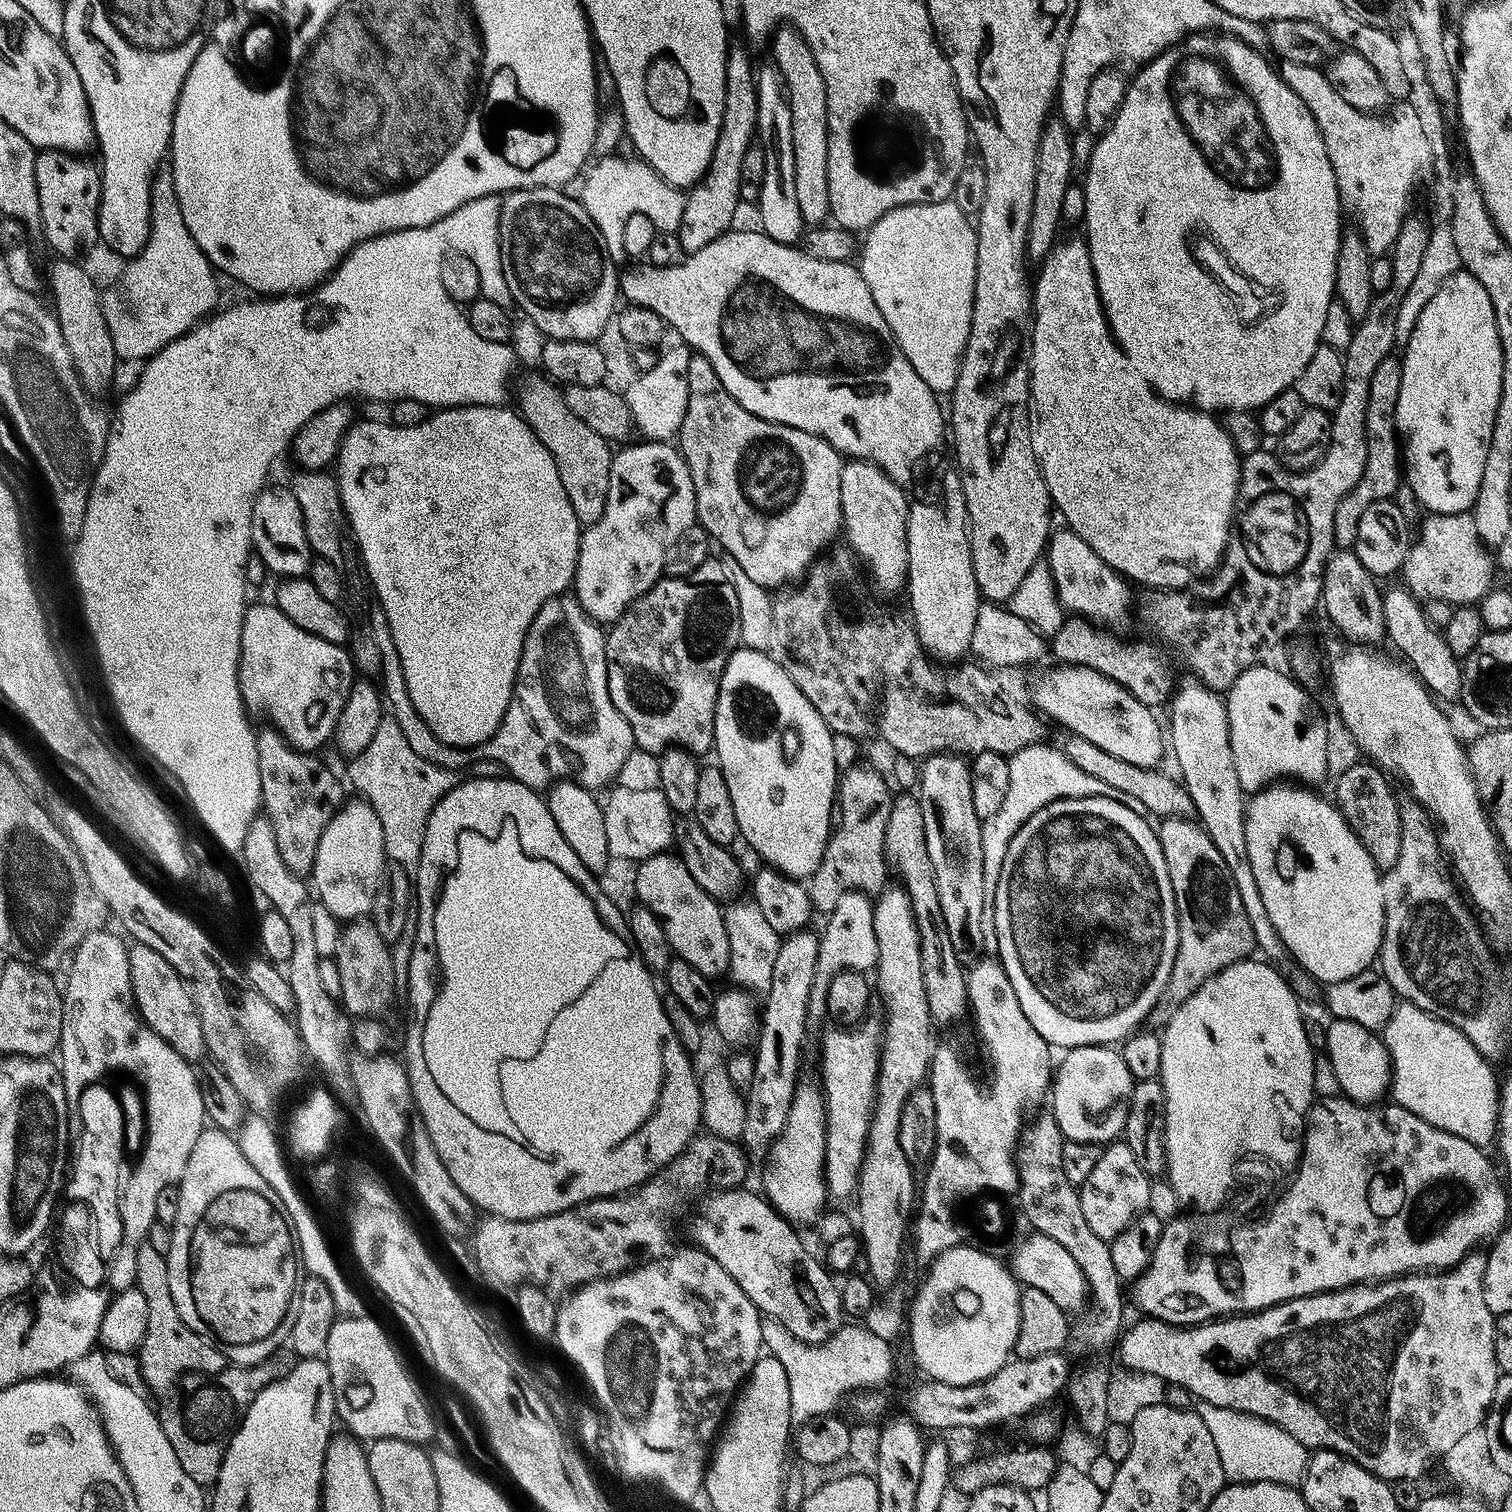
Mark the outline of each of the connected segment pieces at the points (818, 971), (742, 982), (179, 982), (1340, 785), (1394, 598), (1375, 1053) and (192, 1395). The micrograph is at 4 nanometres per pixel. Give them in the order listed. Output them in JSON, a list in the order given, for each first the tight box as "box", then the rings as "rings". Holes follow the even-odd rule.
[{"box":[808,892,878,1026],"rings":[[[847,892],[838,906],[827,913],[824,932],[819,933],[818,966],[814,970],[814,986],[810,986],[808,1003],[809,1025],[816,1026],[820,1019],[828,1016],[826,994],[830,982],[840,972],[871,973],[878,962],[878,938],[874,938],[874,900],[864,892]]]},{"box":[723,898,781,994],"rings":[[[740,898],[723,909],[726,938],[728,939],[728,971],[731,983],[746,992],[763,994],[770,990],[771,975],[774,974],[775,959],[781,949],[781,933],[774,930],[762,910],[751,899]]]},{"box":[128,943,205,1062],"rings":[[[133,943],[128,950],[130,962],[130,982],[132,983],[132,998],[134,1007],[140,1014],[141,1020],[148,1025],[154,1034],[158,1034],[182,1059],[196,1062],[205,1055],[204,1035],[200,1019],[196,1013],[196,1004],[192,993],[180,975],[150,946]]]},{"box":[1334,762,1402,870],"rings":[[[1359,762],[1350,770],[1335,779],[1336,796],[1334,803],[1342,818],[1354,830],[1358,842],[1366,846],[1366,854],[1381,870],[1387,870],[1398,862],[1398,853],[1402,850],[1402,818],[1400,817],[1400,800],[1392,793],[1388,785],[1389,777],[1383,768],[1371,762]]]},{"box":[1382,586,1461,701],"rings":[[[1403,586],[1392,588],[1389,592],[1387,589],[1382,597],[1382,618],[1387,643],[1392,643],[1405,656],[1403,659],[1407,667],[1415,672],[1433,697],[1441,701],[1459,701],[1461,661],[1454,654],[1450,654],[1450,648],[1444,641],[1443,631],[1434,627],[1426,618],[1421,601]]]},{"box":[1324,1019,1392,1105],"rings":[[[1333,1019],[1331,1023],[1324,1044],[1328,1047],[1328,1060],[1332,1063],[1336,1084],[1340,1087],[1337,1089],[1359,1104],[1375,1105],[1383,1101],[1392,1082],[1392,1059],[1383,1039],[1366,1026],[1358,1026],[1358,1022]]]},{"box":[158,1372,240,1486],"rings":[[[189,1372],[181,1376],[174,1385],[174,1391],[167,1397],[169,1400],[158,1408],[160,1425],[166,1438],[170,1438],[170,1446],[174,1446],[174,1454],[178,1454],[178,1462],[182,1462],[182,1470],[186,1470],[186,1474],[190,1474],[190,1478],[194,1478],[194,1482],[202,1486],[215,1485],[224,1451],[232,1441],[236,1427],[240,1425],[240,1421],[236,1418],[237,1396],[232,1396],[232,1391],[224,1392],[224,1388],[216,1388],[216,1384],[210,1383],[211,1378],[203,1372]],[[204,1408],[212,1408],[212,1416],[208,1416],[208,1420],[204,1420]]]}]

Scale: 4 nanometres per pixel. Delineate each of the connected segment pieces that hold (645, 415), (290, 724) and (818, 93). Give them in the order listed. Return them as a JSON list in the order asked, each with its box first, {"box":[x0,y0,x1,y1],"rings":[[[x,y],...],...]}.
[{"box":[623,346,694,442],"rings":[[[679,346],[669,352],[661,351],[657,365],[641,371],[632,385],[623,393],[624,401],[632,415],[632,422],[637,433],[641,432],[648,442],[668,442],[679,437],[682,418],[688,405],[688,383],[686,374],[694,355],[691,348]]]},{"box":[238,603,354,754],"rings":[[[249,603],[244,609],[244,617],[242,618],[242,638],[240,639],[240,665],[238,666],[238,682],[240,683],[240,693],[244,699],[244,707],[253,717],[269,716],[271,727],[284,735],[284,739],[296,748],[299,752],[309,754],[315,753],[315,748],[320,748],[324,743],[333,739],[336,727],[338,726],[338,714],[342,714],[342,706],[346,706],[346,698],[350,694],[350,686],[354,679],[354,665],[347,647],[335,644],[334,642],[326,642],[326,638],[318,638],[314,634],[306,634],[306,630],[302,630],[302,626],[294,626],[294,622],[290,622],[290,618],[286,618],[286,614],[282,614],[282,610],[278,610],[275,603],[268,604],[252,604]]]},{"box":[770,27,832,226],"rings":[[[777,27],[770,37],[771,44],[771,63],[780,72],[784,95],[788,97],[790,106],[794,144],[794,187],[798,198],[798,210],[802,214],[805,225],[816,226],[827,221],[832,210],[828,181],[826,82],[822,82],[822,74],[818,70],[818,62],[814,62],[814,54],[810,54],[810,48],[806,46],[795,28]]]}]

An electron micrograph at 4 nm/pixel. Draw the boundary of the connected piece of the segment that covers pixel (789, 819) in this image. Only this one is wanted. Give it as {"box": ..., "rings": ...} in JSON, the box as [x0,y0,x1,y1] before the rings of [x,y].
{"box":[714,647,838,878],"rings":[[[739,647],[726,662],[724,673],[720,679],[718,702],[716,703],[716,717],[714,718],[714,756],[717,756],[718,766],[726,778],[726,787],[730,789],[730,798],[734,802],[734,818],[738,818],[740,827],[739,839],[745,840],[758,855],[764,859],[763,863],[769,868],[784,873],[793,878],[810,878],[818,870],[822,862],[822,854],[828,845],[830,829],[834,824],[834,801],[838,796],[838,768],[836,772],[836,744],[834,733],[822,722],[818,710],[806,702],[806,694],[794,686],[790,674],[780,665],[779,660],[773,658],[768,652],[759,652],[753,648]]]}

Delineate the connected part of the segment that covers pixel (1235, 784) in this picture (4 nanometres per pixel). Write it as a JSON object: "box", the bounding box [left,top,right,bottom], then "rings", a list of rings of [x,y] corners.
{"box":[1170,678,1289,966],"rings":[[[1188,678],[1184,685],[1175,689],[1171,697],[1172,704],[1172,736],[1170,732],[1170,752],[1176,755],[1176,764],[1180,767],[1178,773],[1184,789],[1190,794],[1195,815],[1204,831],[1210,834],[1214,846],[1222,854],[1232,875],[1234,886],[1238,890],[1238,898],[1242,898],[1242,907],[1246,909],[1246,918],[1250,918],[1250,930],[1254,930],[1256,947],[1259,955],[1265,961],[1280,966],[1283,960],[1289,959],[1288,949],[1284,947],[1278,930],[1274,930],[1274,922],[1270,922],[1270,914],[1266,914],[1266,906],[1262,902],[1262,894],[1258,894],[1258,882],[1254,882],[1254,870],[1246,850],[1246,793],[1239,785],[1237,771],[1234,770],[1234,757],[1231,753],[1230,730],[1228,729],[1228,706],[1221,693],[1212,692],[1195,678]]]}

